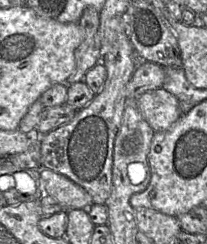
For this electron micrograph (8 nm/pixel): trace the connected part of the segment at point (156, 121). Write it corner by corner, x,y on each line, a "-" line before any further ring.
163,88
141,94
136,104
154,131
169,129
183,114
178,99

